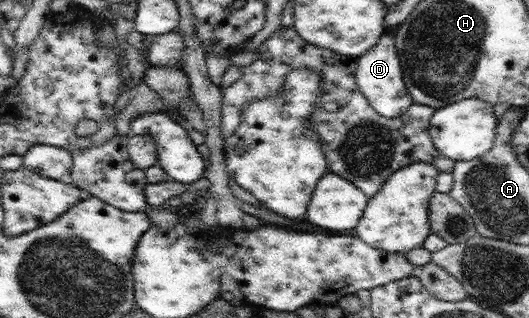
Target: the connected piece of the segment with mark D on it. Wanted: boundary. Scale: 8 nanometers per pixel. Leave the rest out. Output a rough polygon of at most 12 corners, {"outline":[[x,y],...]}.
{"outline":[[394,33],[356,59],[355,82],[386,118],[413,99]]}

